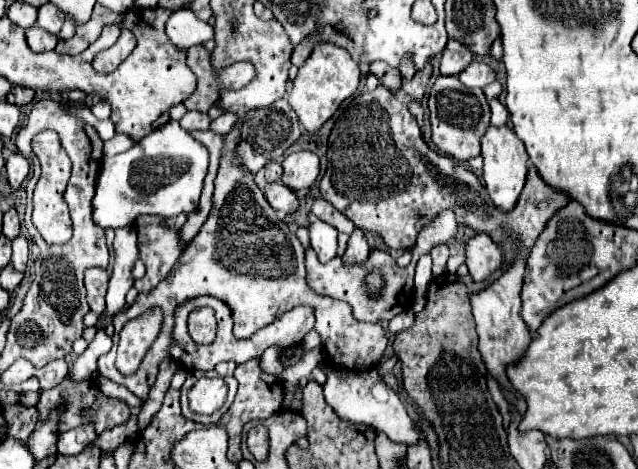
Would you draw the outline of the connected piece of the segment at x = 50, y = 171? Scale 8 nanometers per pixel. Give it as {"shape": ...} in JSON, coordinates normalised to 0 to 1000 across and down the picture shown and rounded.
{"shape":[[[69,277],[63,286],[56,286],[50,294],[50,320],[63,341],[66,354],[66,371],[63,384],[53,401],[53,456],[50,456],[50,473],[56,482],[56,490],[66,499],[66,507],[75,520],[100,520],[113,505],[113,471],[102,426],[94,422],[94,414],[100,414],[107,384],[111,373],[113,348],[107,328],[100,324],[94,294],[88,281],[82,277]]]}

